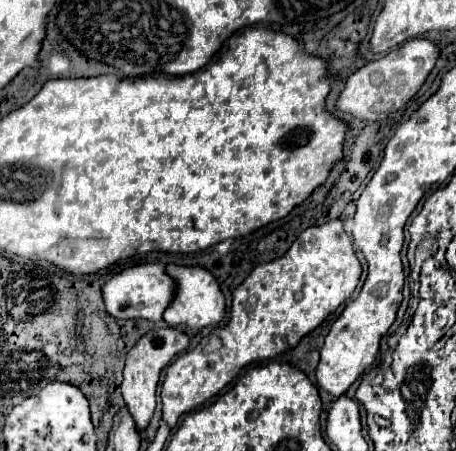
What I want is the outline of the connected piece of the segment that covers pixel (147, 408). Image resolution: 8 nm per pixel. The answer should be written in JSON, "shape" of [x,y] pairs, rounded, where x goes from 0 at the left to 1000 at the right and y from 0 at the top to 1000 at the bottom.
{"shape":[[[344,727],[344,732],[327,732],[322,741],[314,741],[300,754],[300,763],[279,780],[265,869],[270,869],[270,887],[274,887],[287,922],[296,927],[305,953],[314,953],[336,922],[340,869],[344,869],[344,847],[349,847],[353,820],[410,767],[414,767],[414,749],[406,736],[384,732],[384,727]]]}

